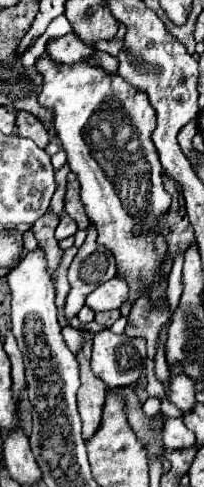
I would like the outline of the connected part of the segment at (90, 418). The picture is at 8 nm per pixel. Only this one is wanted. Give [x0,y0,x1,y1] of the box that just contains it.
[77,329,107,439]

